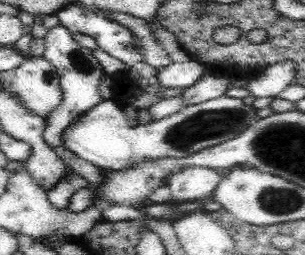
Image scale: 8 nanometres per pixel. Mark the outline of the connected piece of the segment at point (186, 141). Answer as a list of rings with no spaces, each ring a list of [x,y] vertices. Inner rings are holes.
[[[226,94],[204,103],[187,105],[174,115],[147,125],[130,127],[122,108],[111,99],[97,103],[92,109],[76,118],[64,130],[60,138],[61,147],[77,158],[103,170],[121,170],[145,159],[182,157],[193,155],[201,147],[217,145],[234,139],[247,127],[254,125],[260,117],[254,101],[236,99]]]

